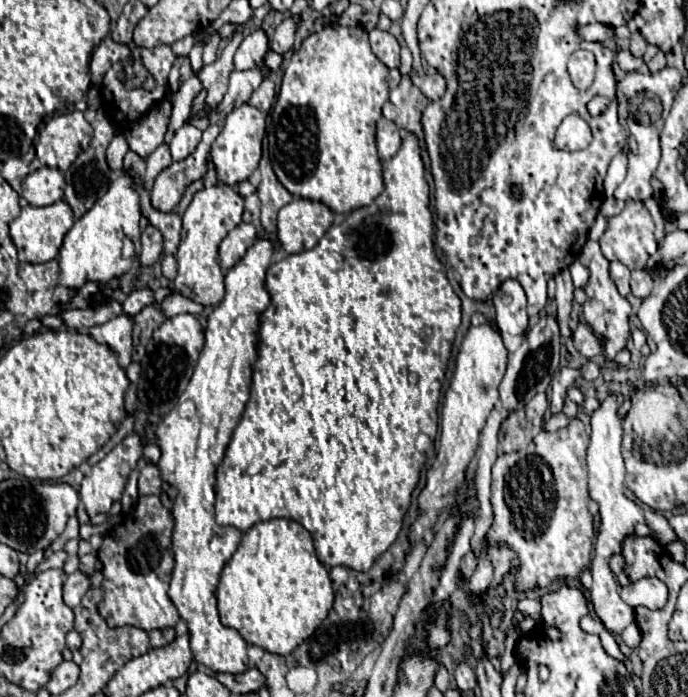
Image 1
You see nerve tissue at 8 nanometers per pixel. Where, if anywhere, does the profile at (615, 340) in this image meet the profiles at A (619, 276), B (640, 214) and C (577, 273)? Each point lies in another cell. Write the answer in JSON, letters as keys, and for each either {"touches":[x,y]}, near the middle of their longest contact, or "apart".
{"A":{"touches":[614,282]},"B":{"touches":[602,252]},"C":{"touches":[586,269]}}

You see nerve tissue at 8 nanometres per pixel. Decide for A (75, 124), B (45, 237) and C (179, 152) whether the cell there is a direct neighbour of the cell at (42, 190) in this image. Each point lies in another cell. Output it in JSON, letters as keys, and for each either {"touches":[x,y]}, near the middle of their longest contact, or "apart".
{"A":{"touches":[53,167]},"B":{"touches":[45,205]},"C":"apart"}

